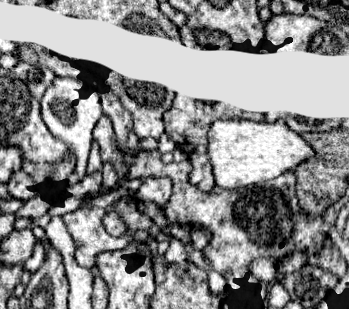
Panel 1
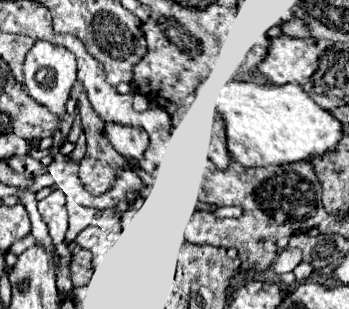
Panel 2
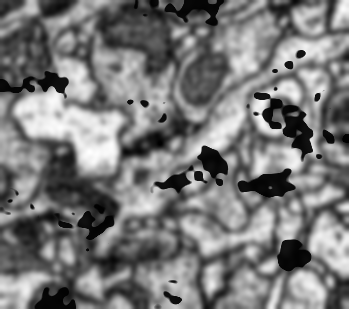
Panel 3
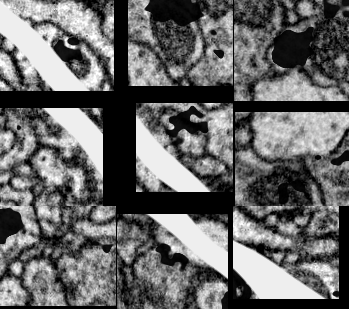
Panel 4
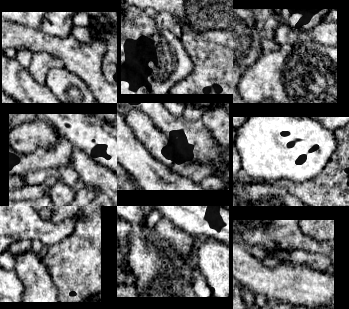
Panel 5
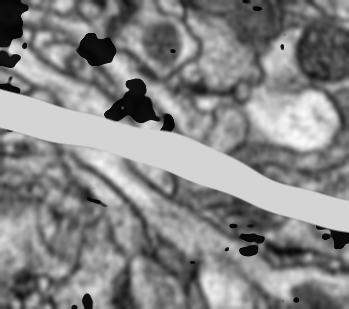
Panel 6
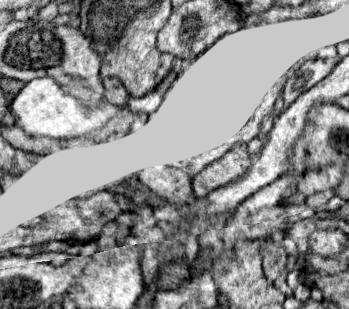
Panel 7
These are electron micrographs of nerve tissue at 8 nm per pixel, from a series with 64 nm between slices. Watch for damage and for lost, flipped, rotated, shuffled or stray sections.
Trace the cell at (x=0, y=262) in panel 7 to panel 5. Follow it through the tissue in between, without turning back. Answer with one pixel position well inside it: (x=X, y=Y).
(x=194, y=212)

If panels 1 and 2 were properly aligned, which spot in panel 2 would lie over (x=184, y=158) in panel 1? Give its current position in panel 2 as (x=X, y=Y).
(x=156, y=109)

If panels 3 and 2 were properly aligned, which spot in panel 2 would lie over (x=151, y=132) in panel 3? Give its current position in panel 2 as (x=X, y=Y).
(x=175, y=96)

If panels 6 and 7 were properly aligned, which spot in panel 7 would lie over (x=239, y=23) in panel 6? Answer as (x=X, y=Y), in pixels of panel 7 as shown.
(x=120, y=20)

